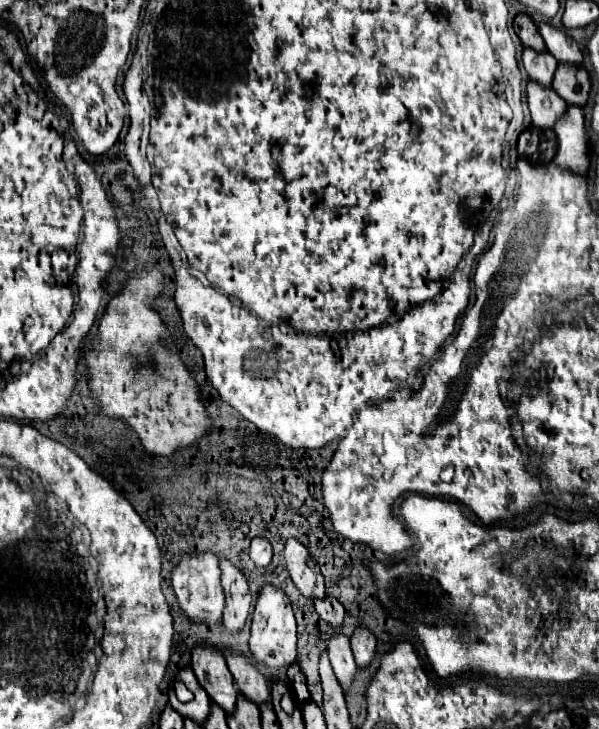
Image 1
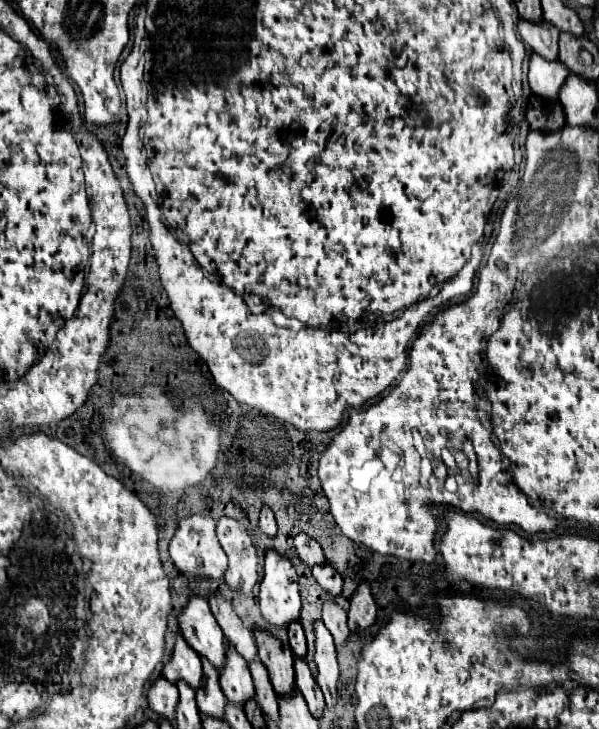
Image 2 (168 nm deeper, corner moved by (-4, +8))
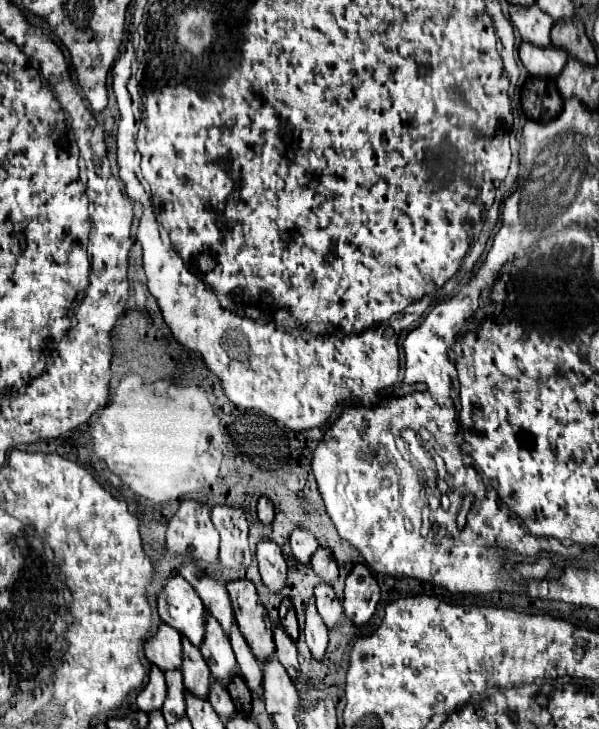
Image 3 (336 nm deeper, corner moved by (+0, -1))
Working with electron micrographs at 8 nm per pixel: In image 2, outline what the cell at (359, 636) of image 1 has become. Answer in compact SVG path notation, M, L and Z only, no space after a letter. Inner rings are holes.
M362 580L356 588L356 592L350 598L350 608L348 608L348 628L352 632L364 630L372 626L376 620L376 602L372 598L370 586L366 580Z

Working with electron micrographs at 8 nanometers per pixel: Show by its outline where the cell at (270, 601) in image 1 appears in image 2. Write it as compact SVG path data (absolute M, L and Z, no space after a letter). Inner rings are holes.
M266 550L264 556L260 610L270 626L288 626L300 618L298 574L290 560L276 550Z

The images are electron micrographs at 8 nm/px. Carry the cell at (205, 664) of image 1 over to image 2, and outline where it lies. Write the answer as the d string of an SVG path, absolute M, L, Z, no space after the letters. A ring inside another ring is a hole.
M192 596L178 612L178 626L186 638L186 642L200 654L206 656L216 668L224 664L226 644L224 634L210 612L208 602L202 596Z

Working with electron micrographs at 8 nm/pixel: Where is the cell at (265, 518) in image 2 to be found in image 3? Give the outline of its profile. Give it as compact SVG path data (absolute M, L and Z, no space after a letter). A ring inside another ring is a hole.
M266 497L258 499L258 519L262 521L262 525L272 525L274 521L274 505Z

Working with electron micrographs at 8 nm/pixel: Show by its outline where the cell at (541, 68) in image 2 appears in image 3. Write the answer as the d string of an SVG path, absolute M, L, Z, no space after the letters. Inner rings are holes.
M522 43L520 61L526 67L526 71L530 73L530 77L556 79L562 73L568 61L568 55L564 55L564 51L556 51L552 45L550 47L532 47L528 43Z

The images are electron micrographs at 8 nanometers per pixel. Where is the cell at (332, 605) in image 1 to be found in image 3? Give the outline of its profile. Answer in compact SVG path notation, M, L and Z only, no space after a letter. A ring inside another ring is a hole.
M318 549L312 555L312 569L314 573L328 585L334 585L338 581L338 565L334 561L334 557L326 551L326 549Z

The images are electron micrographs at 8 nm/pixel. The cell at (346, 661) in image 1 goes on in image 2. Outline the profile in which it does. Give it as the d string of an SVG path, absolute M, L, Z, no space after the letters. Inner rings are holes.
M324 600L322 622L332 632L336 646L340 646L340 644L344 644L348 640L350 630L346 626L346 610L342 606L338 606L334 600Z

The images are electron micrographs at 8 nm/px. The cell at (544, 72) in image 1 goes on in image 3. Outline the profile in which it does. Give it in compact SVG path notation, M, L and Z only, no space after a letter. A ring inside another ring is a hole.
M536 5L532 7L510 7L510 21L520 31L522 41L536 47L548 47L550 29L554 25L550 15L544 15Z

